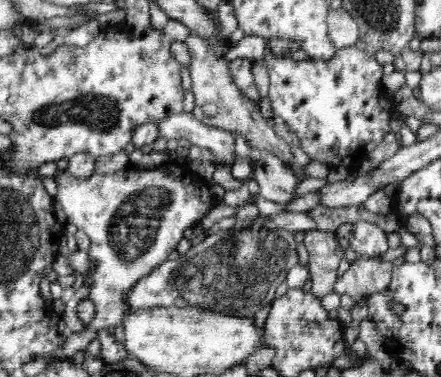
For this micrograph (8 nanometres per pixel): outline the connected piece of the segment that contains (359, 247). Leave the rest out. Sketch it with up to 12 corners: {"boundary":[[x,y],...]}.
{"boundary":[[370,222],[354,223],[349,246],[358,256],[388,251],[387,233]]}

